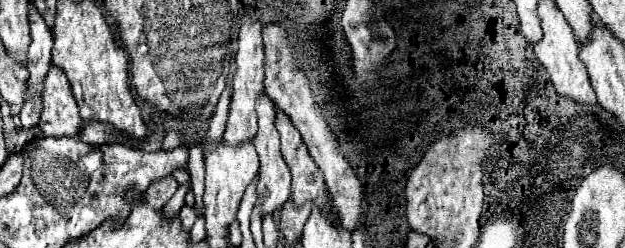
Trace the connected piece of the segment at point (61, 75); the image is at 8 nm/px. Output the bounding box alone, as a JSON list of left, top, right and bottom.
[41,66,83,136]

